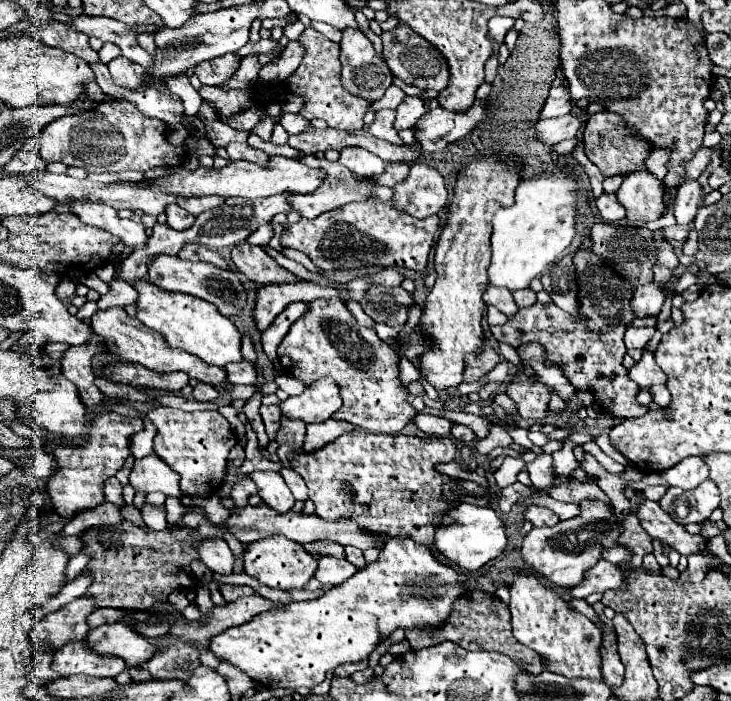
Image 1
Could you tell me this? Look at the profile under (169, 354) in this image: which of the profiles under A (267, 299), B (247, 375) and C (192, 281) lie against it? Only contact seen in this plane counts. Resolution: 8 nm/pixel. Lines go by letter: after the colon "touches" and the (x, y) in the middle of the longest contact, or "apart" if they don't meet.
A: apart
B: touches (226, 373)
C: apart

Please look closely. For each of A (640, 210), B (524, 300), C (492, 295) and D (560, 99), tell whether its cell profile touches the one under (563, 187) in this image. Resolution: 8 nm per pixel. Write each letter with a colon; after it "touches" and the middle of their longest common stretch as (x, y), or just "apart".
A: apart
B: touches (520, 289)
C: touches (500, 286)
D: apart

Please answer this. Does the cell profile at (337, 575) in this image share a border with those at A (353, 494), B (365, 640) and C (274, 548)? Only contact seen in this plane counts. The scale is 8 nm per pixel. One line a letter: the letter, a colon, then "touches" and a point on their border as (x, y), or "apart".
A: apart
B: touches (342, 581)
C: touches (316, 567)

